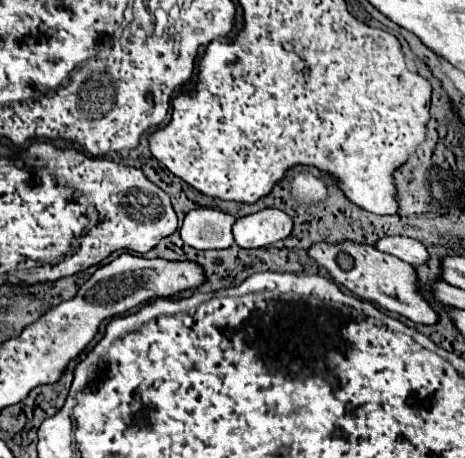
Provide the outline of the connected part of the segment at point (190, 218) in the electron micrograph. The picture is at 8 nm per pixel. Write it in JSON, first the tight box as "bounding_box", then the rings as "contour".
{"bounding_box":[181,208,235,250],"contour":[[[195,208],[183,220],[181,240],[193,246],[195,250],[223,250],[223,248],[233,246],[233,234],[231,234],[233,224],[235,224],[235,218],[231,214],[225,214],[213,208]]]}

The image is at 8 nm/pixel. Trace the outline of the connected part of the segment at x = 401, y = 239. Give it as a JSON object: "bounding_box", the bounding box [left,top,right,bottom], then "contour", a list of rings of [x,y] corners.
{"bounding_box":[377,236,429,266],"contour":[[[389,236],[377,242],[377,250],[391,254],[395,258],[401,258],[403,262],[411,264],[411,266],[419,266],[425,264],[429,260],[429,252],[427,248],[413,238],[405,238],[405,236]]]}

